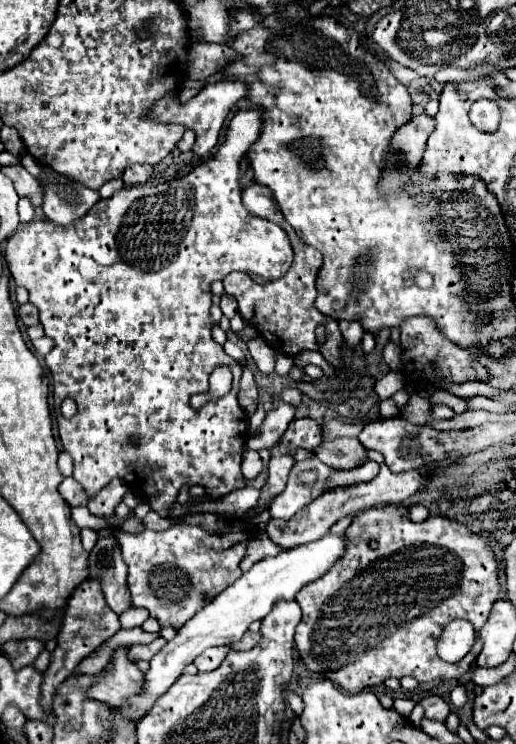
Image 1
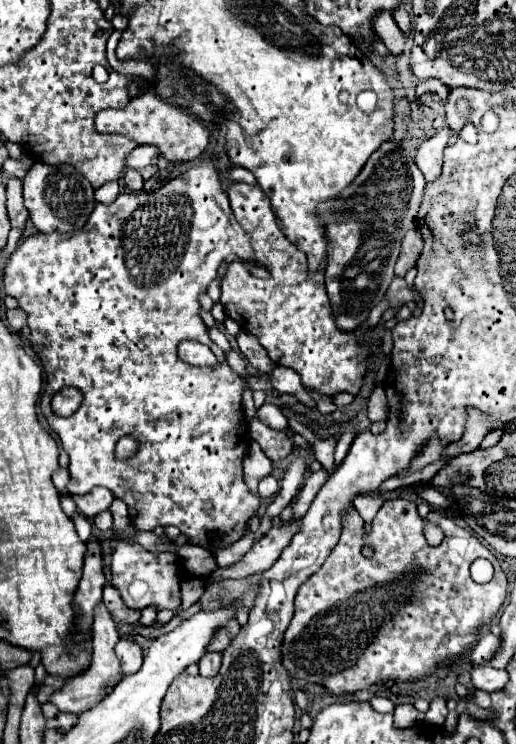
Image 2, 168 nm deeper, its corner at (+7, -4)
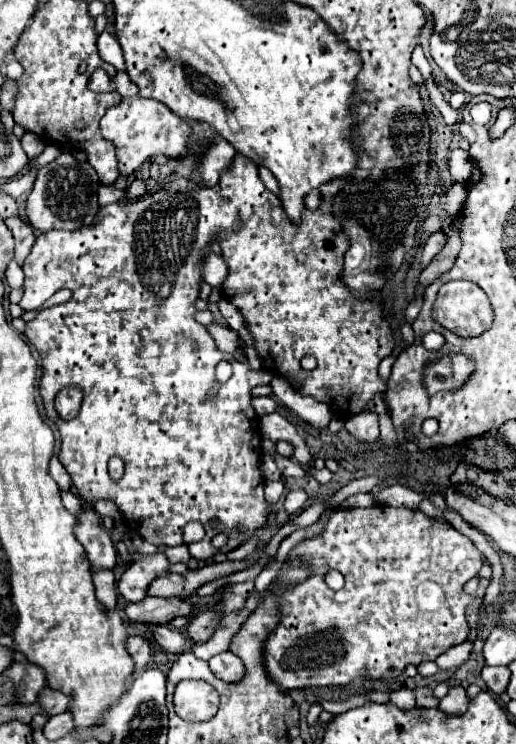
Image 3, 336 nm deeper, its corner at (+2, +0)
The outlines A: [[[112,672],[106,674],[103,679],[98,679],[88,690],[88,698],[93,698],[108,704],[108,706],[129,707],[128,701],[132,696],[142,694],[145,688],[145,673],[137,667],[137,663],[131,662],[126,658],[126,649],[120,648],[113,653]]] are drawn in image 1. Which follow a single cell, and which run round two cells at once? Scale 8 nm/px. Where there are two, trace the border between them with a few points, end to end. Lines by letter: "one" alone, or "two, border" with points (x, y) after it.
A: one

